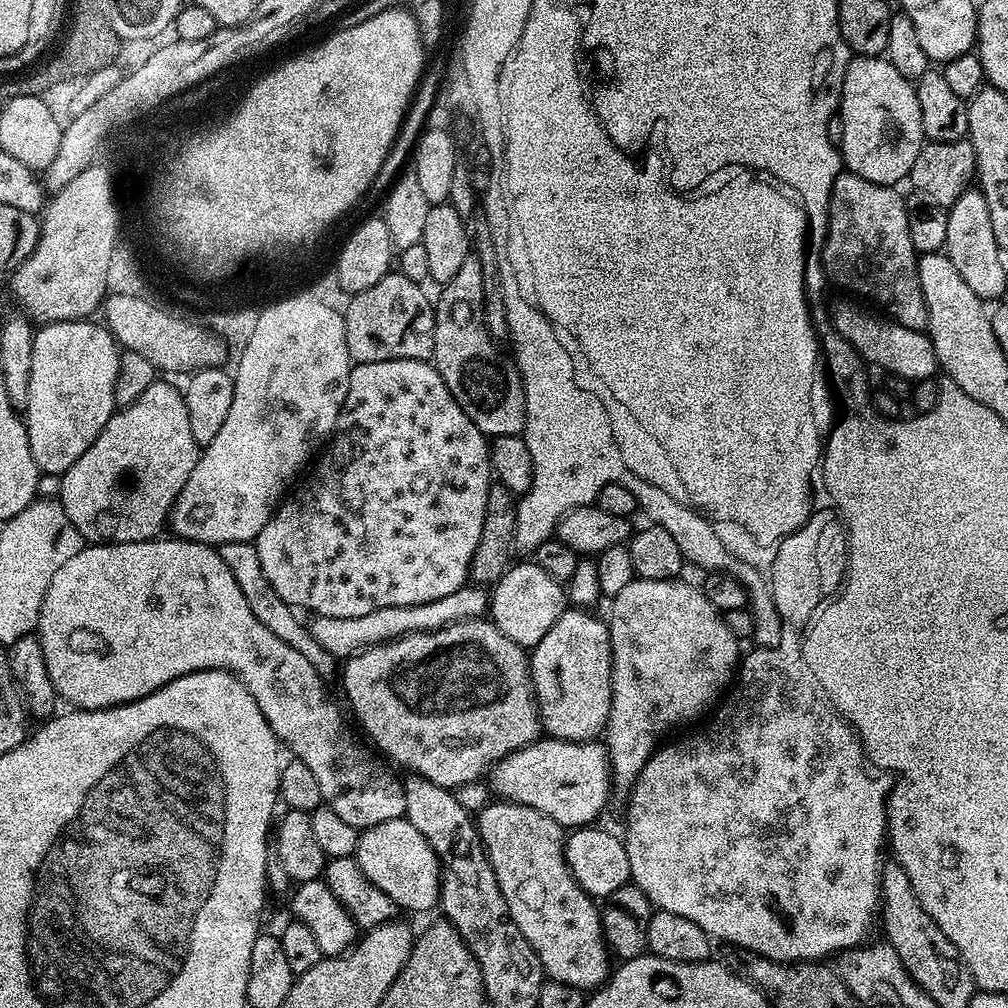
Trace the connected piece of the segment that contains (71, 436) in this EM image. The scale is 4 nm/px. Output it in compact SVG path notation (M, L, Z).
M88 318L83 320L59 320L56 324L43 325L34 335L34 350L32 351L32 361L30 362L30 386L26 397L26 405L28 404L26 423L28 425L30 454L34 454L34 462L40 467L41 473L61 475L66 470L70 470L70 466L74 466L74 462L78 462L78 458L82 458L82 454L86 454L86 450L94 442L94 438L98 438L98 434L106 426L108 419L111 418L113 412L117 411L116 379L118 378L121 349L117 345L116 339L103 323L91 324L92 322Z

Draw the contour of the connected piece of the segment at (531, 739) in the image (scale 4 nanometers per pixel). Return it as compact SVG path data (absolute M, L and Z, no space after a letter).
M491 619L460 620L456 624L448 624L432 632L408 632L404 636L396 637L395 640L388 640L385 644L374 644L370 648L362 648L359 652L347 657L342 664L344 696L348 699L357 722L364 727L365 734L389 756L387 759L393 765L401 764L402 767L408 768L404 770L426 778L434 786L460 790L463 784L474 783L480 775L481 779L492 765L497 764L502 758L541 739L540 712L536 709L536 695L532 692L532 675L528 672L528 657L529 653L519 648L514 642L510 642L510 638L506 638L506 634L502 634L502 630L498 630Z

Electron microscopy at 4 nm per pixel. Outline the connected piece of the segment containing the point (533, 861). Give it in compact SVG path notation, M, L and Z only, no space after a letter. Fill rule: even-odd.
M497 799L475 817L478 839L498 878L510 918L530 942L548 980L595 990L610 975L610 953L604 942L597 901L572 877L564 857L565 829L554 818L530 806Z

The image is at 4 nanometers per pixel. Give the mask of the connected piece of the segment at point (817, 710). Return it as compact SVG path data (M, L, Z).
M787 636L783 642L772 642L767 647L756 646L753 649L749 656L747 653L739 661L738 675L722 703L711 713L712 721L701 732L685 740L676 740L665 748L664 745L657 747L632 785L632 797L628 800L628 836L624 840L626 854L630 858L631 883L637 884L659 911L682 914L682 918L698 922L698 926L702 926L713 941L725 940L728 946L745 948L759 956L779 960L781 964L824 962L829 959L827 956L835 957L850 948L859 948L869 939L872 923L877 923L882 867L880 855L886 852L888 796L892 793L894 776L887 768L879 768L871 760L851 724L831 703L800 704L803 700L821 699L822 696L804 664L800 642L794 642L792 637Z

